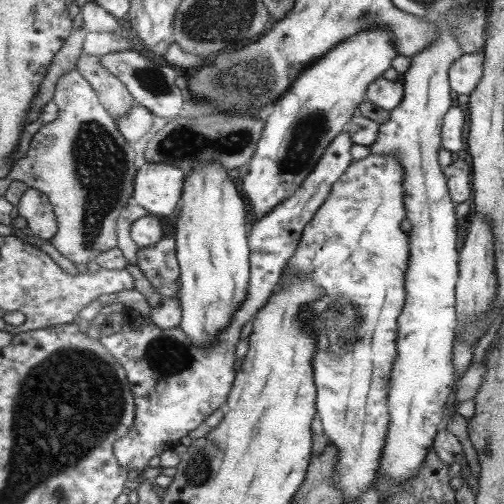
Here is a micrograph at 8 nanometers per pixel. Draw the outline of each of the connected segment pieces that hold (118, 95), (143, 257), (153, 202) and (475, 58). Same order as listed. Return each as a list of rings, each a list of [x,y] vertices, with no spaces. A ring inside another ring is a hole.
[[[85,52],[77,69],[94,85],[101,96],[101,101],[116,120],[122,120],[122,117],[138,104],[136,98],[126,88],[126,83],[109,68],[102,66],[101,56]]]
[[[168,232],[153,247],[139,248],[136,260],[138,260],[139,269],[157,292],[170,299],[178,299],[181,268],[177,260],[176,236],[170,236]]]
[[[144,163],[137,169],[132,202],[145,209],[150,216],[159,218],[170,216],[181,203],[185,178],[183,170],[169,166],[169,164]]]
[[[479,51],[474,54],[463,54],[456,63],[450,67],[449,83],[454,92],[466,94],[474,92],[478,86],[483,72],[485,52]]]

